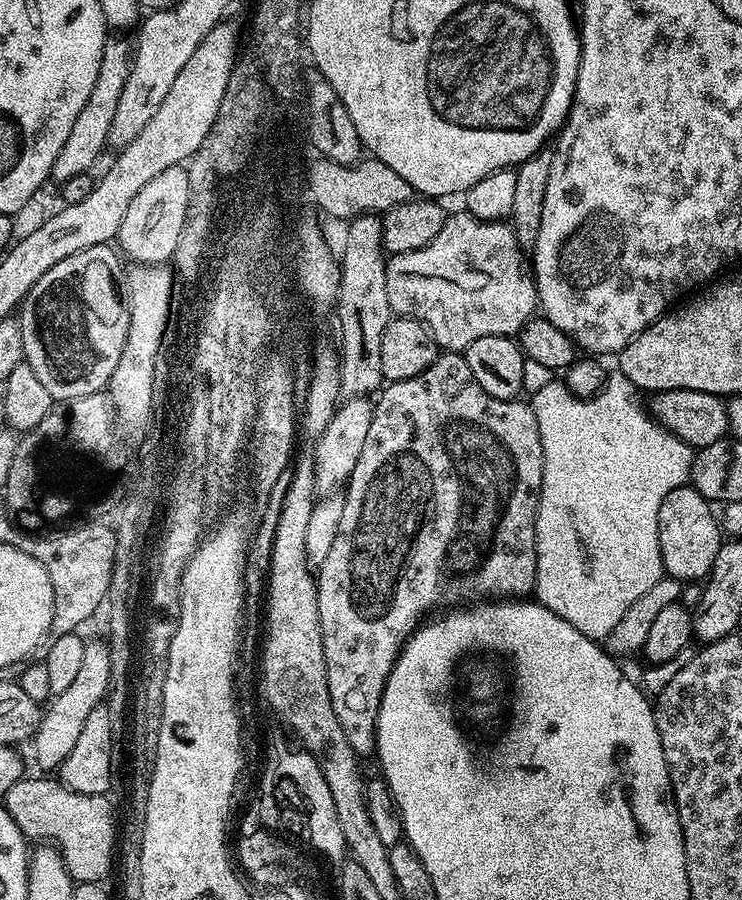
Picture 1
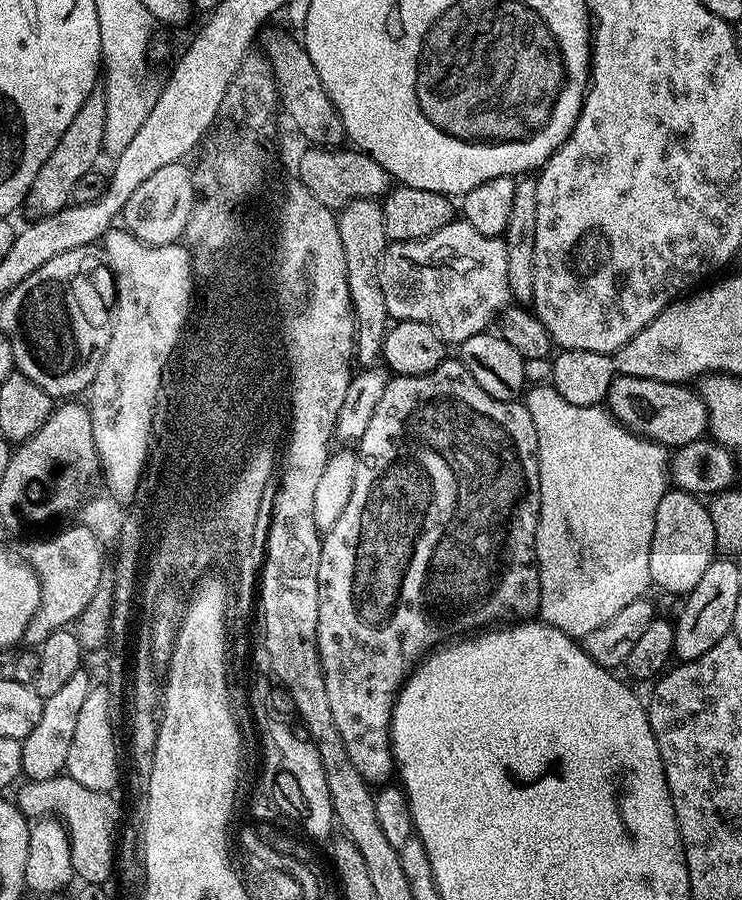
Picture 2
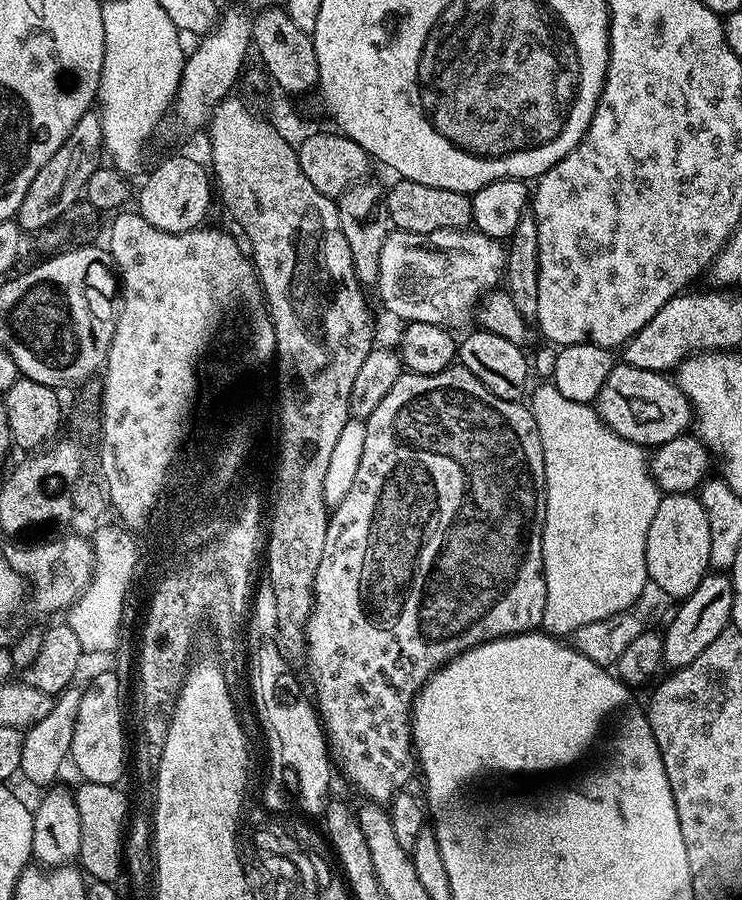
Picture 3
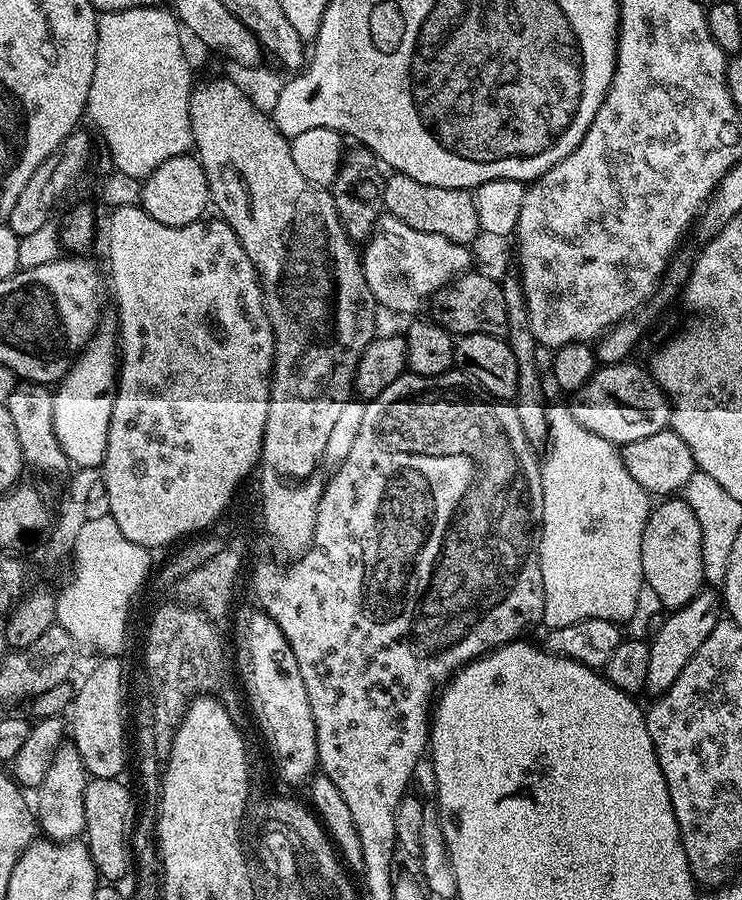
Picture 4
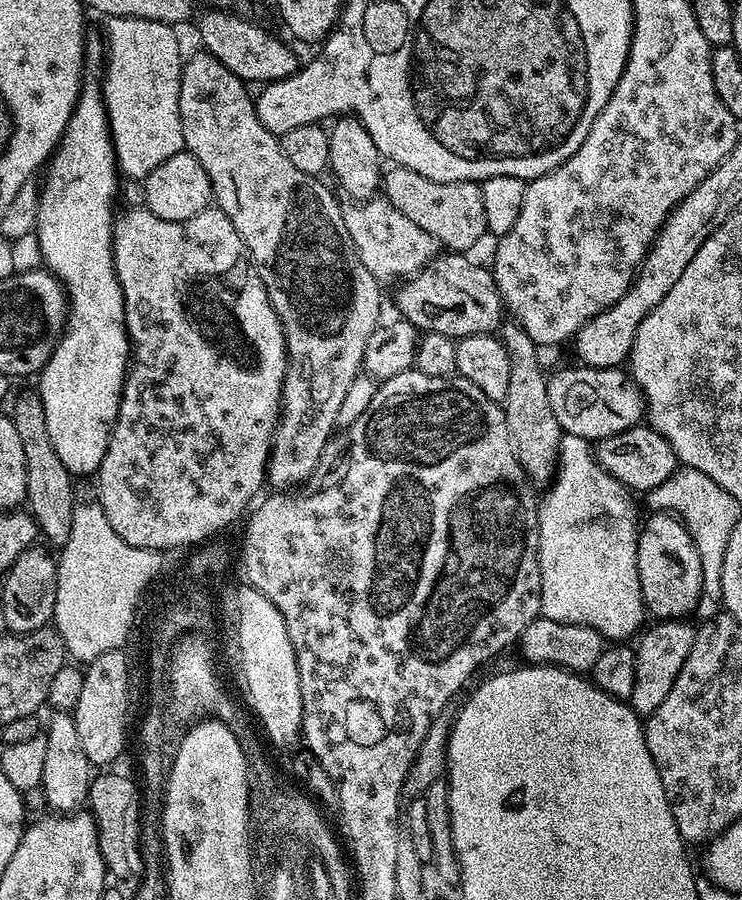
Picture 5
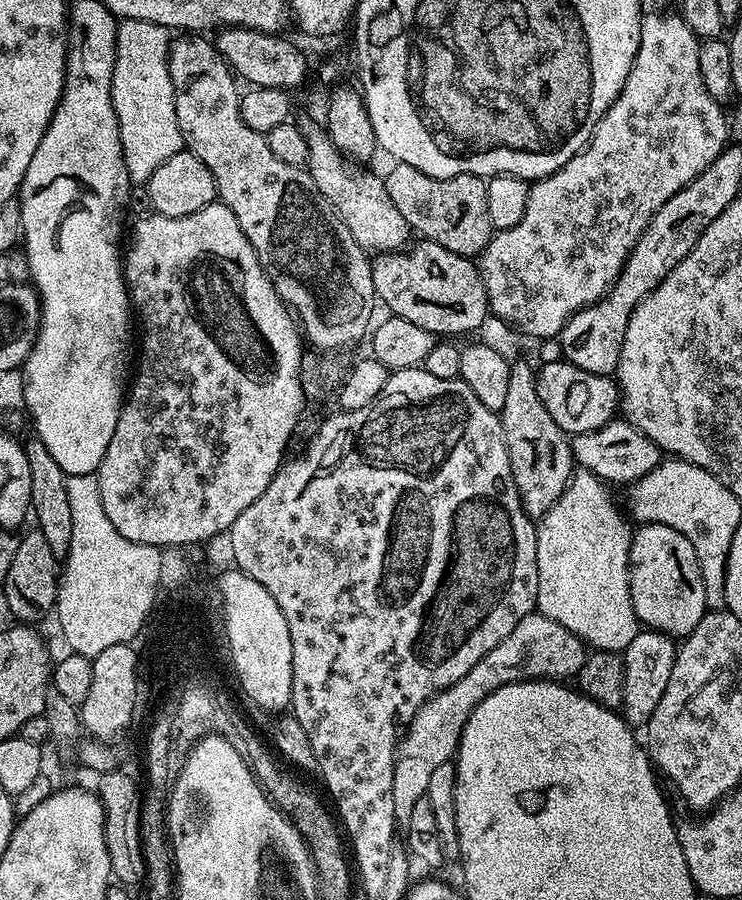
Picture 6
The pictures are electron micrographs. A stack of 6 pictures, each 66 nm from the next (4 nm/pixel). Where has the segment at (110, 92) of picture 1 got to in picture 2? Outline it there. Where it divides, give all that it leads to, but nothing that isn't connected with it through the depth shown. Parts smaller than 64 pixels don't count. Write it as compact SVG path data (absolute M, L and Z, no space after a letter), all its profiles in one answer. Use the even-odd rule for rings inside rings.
M100 90L91 92L86 102L82 102L82 110L74 114L74 122L66 126L66 134L58 138L58 146L54 146L50 158L42 162L42 170L38 170L28 191L27 207L32 207L40 216L49 216L69 207L74 186L87 171L97 167L96 159L105 151L106 118L107 95Z

